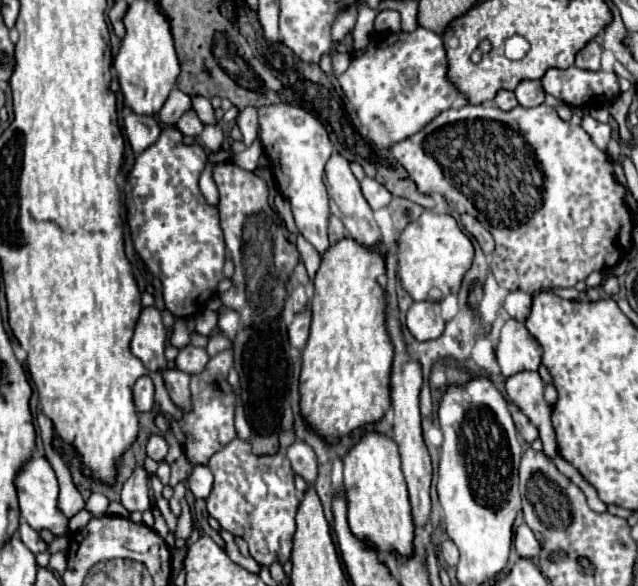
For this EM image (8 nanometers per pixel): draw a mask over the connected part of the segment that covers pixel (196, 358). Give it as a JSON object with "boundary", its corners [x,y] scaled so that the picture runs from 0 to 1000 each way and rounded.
{"boundary":[[[295,587],[292,594],[282,597],[282,604],[276,611],[276,625],[295,638],[313,638],[320,631],[320,621],[326,621],[326,614],[329,611],[320,594],[307,594],[307,590]]]}

